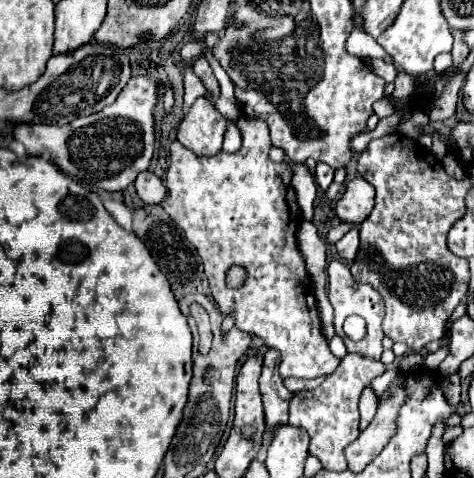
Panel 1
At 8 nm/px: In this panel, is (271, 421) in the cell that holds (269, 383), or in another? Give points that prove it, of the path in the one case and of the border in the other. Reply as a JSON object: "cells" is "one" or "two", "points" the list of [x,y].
{"cells":"one","points":[[275,402]]}

